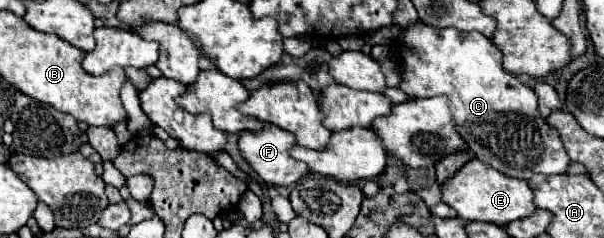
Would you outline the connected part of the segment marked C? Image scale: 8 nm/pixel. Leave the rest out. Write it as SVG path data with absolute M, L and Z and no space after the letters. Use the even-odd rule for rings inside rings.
M424 22L410 24L406 32L398 38L396 50L400 50L402 56L402 82L400 88L410 98L422 98L422 96L436 96L444 94L450 98L452 116L458 124L460 136L466 140L468 148L486 164L500 170L506 176L512 178L524 178L530 180L534 174L564 174L570 166L570 156L556 132L556 128L548 126L544 118L538 114L538 96L536 92L522 84L514 74L506 72L502 68L502 52L496 48L496 44L482 36L480 32L460 32L456 28L432 28Z

